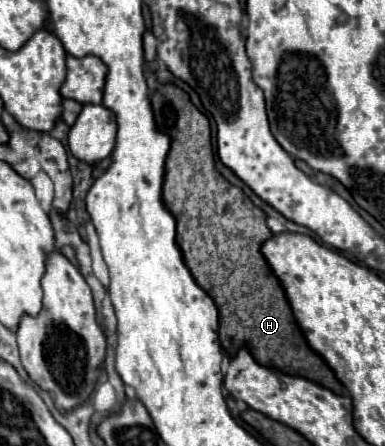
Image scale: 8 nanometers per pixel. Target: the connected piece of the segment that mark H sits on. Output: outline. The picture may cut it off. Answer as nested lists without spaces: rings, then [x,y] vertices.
[[[162,84],[158,92],[152,94],[152,108],[158,130],[170,134],[172,138],[170,154],[166,158],[164,202],[176,216],[176,238],[186,266],[190,268],[198,286],[204,288],[218,306],[218,334],[222,348],[228,352],[228,356],[234,356],[242,346],[248,346],[260,364],[314,380],[336,394],[344,394],[344,386],[328,368],[324,358],[308,346],[300,326],[292,316],[292,308],[286,300],[280,280],[260,252],[262,242],[272,238],[272,232],[266,226],[264,210],[254,206],[238,186],[232,186],[216,170],[210,140],[210,120],[176,84]]]

